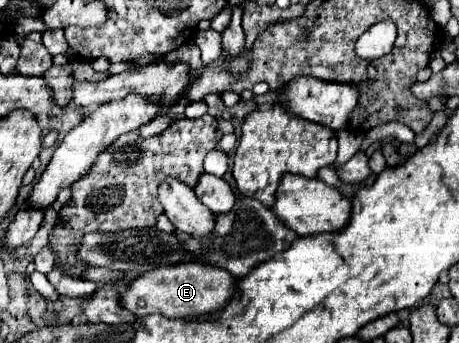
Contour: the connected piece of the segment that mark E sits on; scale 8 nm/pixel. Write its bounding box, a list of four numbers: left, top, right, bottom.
[120,261,236,319]

